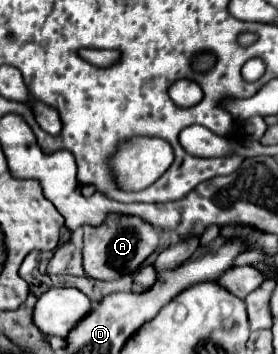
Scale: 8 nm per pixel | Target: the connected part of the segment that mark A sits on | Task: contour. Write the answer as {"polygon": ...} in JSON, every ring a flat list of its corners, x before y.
{"polygon":[[107,214,105,224,83,226,85,244,83,244,83,268,85,274,97,280,117,280,123,272,135,272,141,262,159,246,157,230,141,220,139,216,127,214]]}

